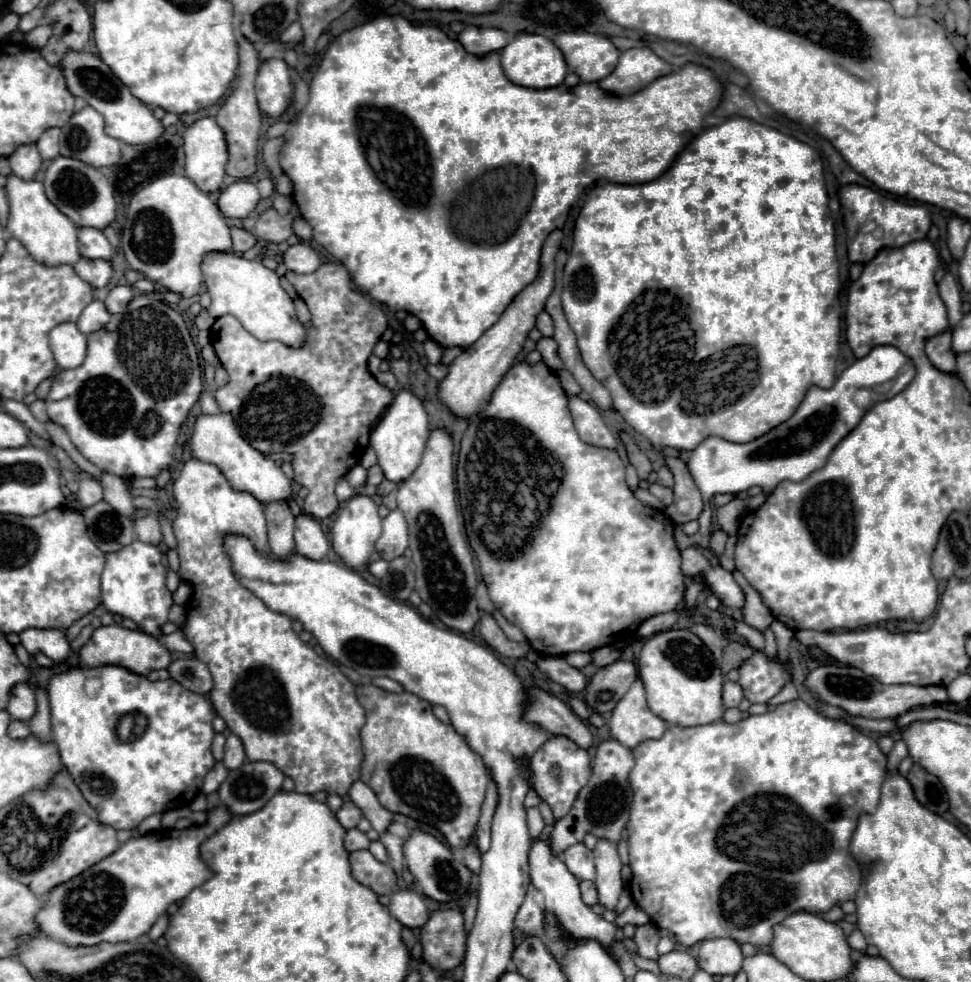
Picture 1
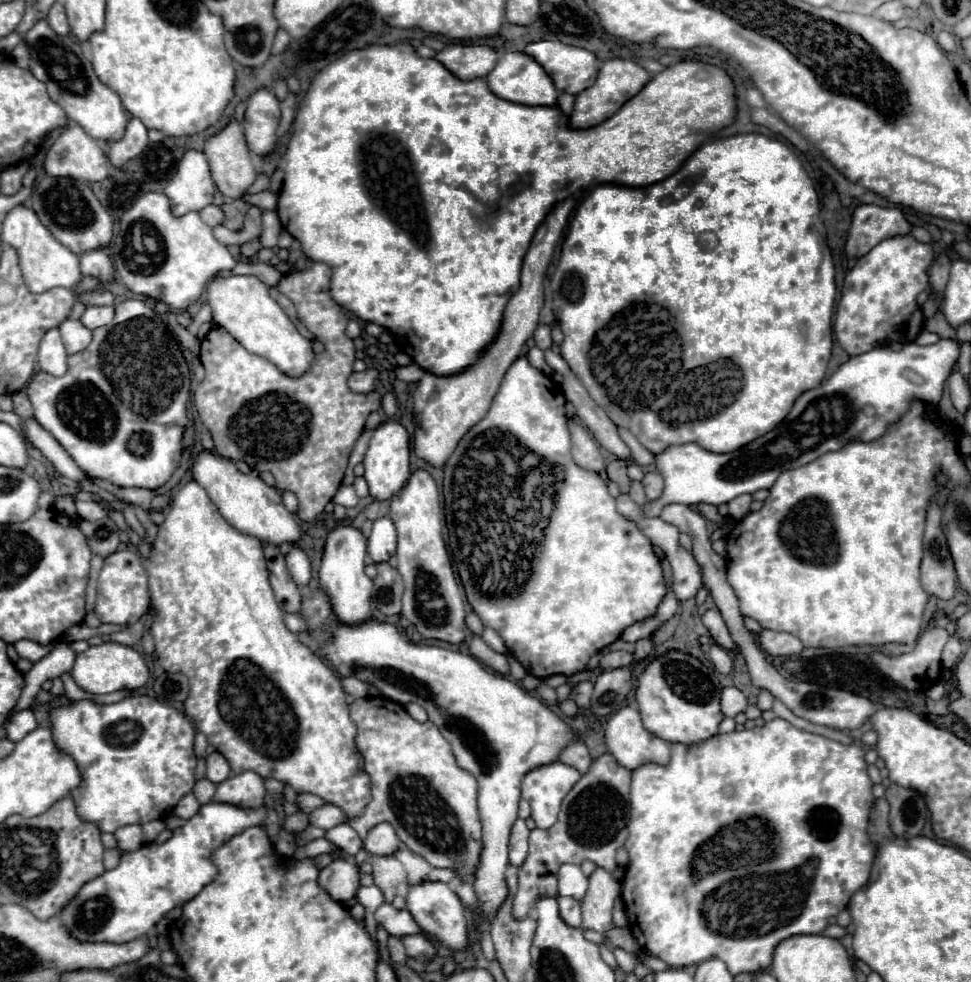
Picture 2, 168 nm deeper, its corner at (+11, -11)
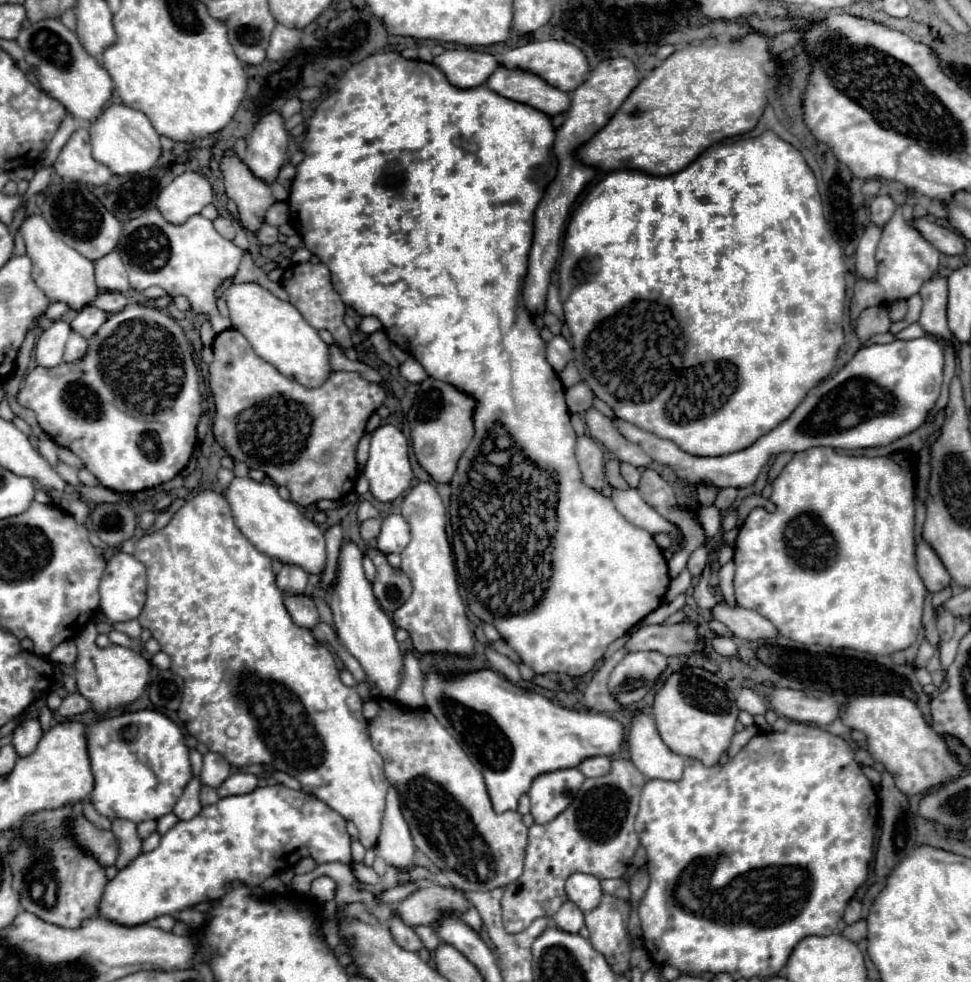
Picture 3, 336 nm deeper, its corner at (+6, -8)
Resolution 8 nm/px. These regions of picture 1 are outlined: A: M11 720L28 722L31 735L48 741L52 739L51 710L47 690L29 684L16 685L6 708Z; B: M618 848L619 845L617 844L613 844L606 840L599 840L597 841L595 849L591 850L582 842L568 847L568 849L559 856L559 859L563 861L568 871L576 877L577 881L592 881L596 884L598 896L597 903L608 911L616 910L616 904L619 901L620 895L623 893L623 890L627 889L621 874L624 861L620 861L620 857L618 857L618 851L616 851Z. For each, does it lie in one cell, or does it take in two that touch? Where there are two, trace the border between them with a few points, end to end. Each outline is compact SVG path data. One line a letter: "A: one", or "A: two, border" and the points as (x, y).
A: two, border (36, 688), (34, 692), (36, 701), (35, 712), (29, 719), (29, 722)
B: two, border (593, 850), (595, 868), (593, 882)

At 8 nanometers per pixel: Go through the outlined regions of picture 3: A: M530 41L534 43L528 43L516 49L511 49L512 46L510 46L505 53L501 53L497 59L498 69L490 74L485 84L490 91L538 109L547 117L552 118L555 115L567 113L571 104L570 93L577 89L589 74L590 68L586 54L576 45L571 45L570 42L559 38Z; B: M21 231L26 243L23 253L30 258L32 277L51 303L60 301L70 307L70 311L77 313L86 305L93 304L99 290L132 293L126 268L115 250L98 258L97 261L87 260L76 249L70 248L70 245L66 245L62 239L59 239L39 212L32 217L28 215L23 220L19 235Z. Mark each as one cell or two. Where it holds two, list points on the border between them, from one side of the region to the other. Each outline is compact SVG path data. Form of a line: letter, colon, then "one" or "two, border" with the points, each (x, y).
A: two, border (499, 66), (506, 65), (510, 68), (526, 69), (535, 73), (549, 84), (569, 93)
B: two, border (93, 262), (94, 282), (98, 290)

